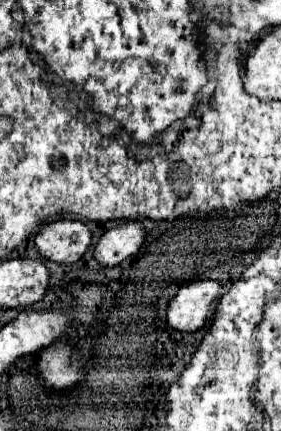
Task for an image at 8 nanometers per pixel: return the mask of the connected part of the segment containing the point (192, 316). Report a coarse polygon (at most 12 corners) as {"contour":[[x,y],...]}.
{"contour":[[221,283],[183,285],[169,303],[167,323],[185,333],[203,329]]}

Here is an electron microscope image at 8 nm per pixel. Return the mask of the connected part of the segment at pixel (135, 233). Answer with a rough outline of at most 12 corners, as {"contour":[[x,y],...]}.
{"contour":[[123,221],[103,233],[95,257],[115,267],[145,243],[141,221]]}

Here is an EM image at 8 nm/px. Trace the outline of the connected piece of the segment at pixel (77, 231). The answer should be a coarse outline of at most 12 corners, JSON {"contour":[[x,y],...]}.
{"contour":[[77,219],[43,225],[39,253],[75,263],[91,245],[91,229]]}

